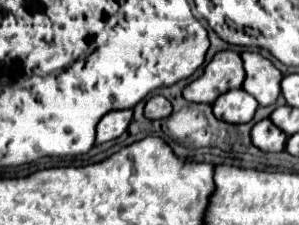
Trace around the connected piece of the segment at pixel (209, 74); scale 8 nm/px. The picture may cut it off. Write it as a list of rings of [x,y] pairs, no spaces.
[[[224,50],[210,60],[202,76],[192,80],[182,90],[182,96],[188,102],[212,104],[222,92],[240,88],[242,82],[244,82],[244,66],[240,54],[234,50]]]

